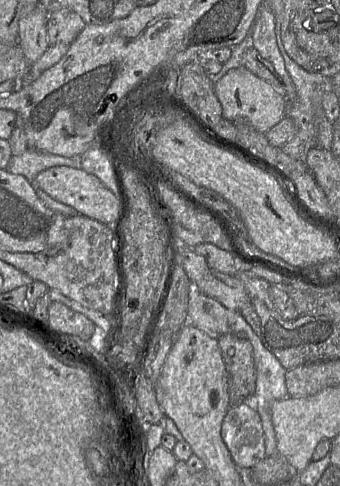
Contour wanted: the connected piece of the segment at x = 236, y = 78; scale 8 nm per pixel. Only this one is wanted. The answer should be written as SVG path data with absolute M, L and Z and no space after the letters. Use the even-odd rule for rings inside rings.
M244 66L230 70L213 89L222 106L223 119L233 123L245 120L258 132L266 133L287 115L288 101L271 84Z

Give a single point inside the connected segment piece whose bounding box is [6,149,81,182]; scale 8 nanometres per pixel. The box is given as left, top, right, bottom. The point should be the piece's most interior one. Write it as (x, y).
(30, 163)

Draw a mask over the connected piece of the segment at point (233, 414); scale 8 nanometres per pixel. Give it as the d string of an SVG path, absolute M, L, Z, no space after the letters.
M248 401L231 405L221 425L221 436L238 467L251 469L266 457L261 417Z

